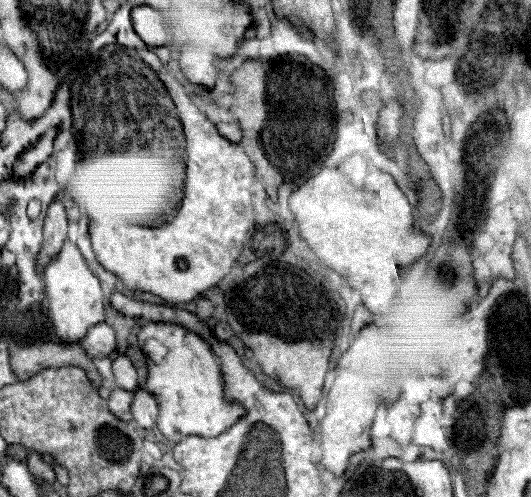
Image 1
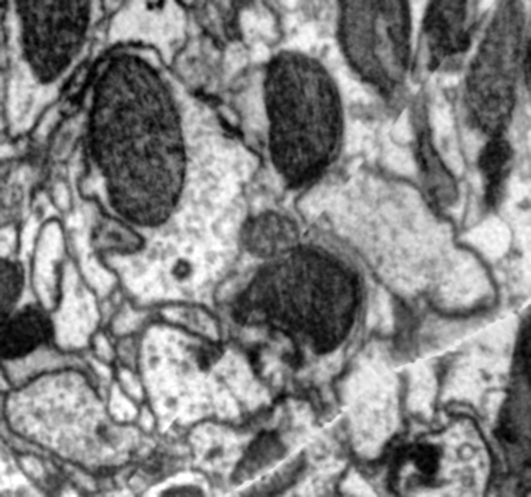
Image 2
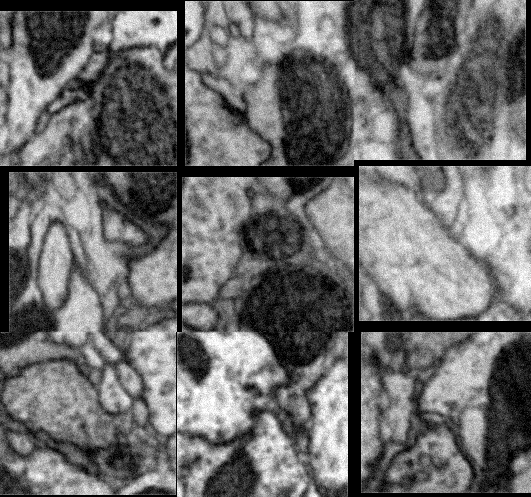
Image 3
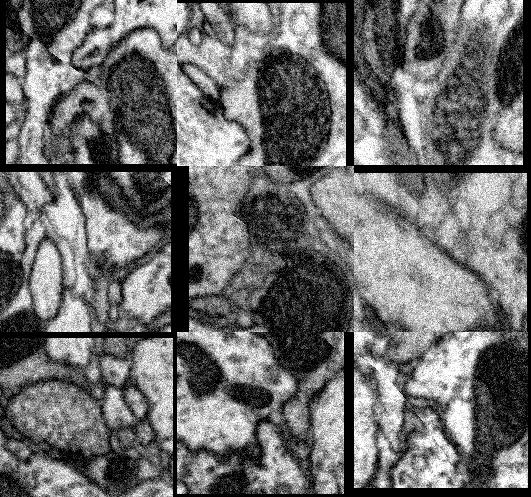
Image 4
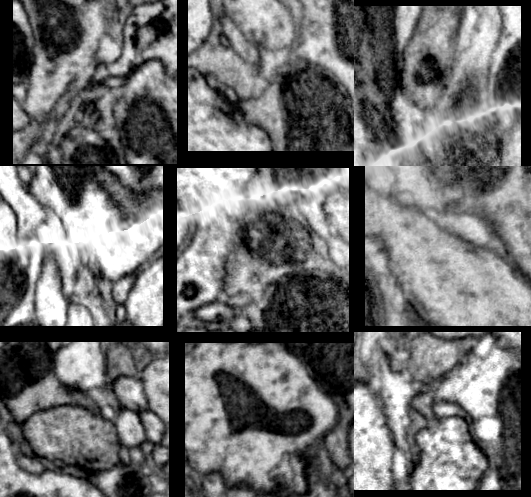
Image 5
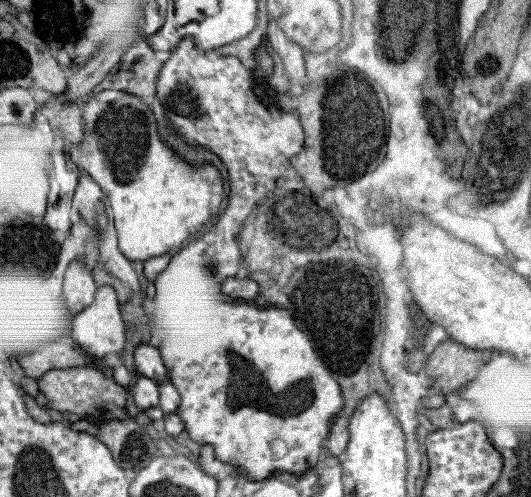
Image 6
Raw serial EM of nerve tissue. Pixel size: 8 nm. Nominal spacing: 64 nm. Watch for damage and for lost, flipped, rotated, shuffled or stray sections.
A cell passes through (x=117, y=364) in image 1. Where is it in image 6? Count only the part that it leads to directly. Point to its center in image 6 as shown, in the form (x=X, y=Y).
(x=169, y=399)

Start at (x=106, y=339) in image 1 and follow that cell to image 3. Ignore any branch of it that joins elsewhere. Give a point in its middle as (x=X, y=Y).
(x=110, y=352)

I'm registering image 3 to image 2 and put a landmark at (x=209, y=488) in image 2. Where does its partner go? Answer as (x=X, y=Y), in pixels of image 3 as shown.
(x=184, y=493)

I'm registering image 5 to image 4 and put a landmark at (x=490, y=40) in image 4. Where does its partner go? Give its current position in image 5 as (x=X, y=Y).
(x=487, y=60)

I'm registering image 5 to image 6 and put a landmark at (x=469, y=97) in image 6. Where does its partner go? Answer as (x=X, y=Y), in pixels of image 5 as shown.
(x=410, y=109)

